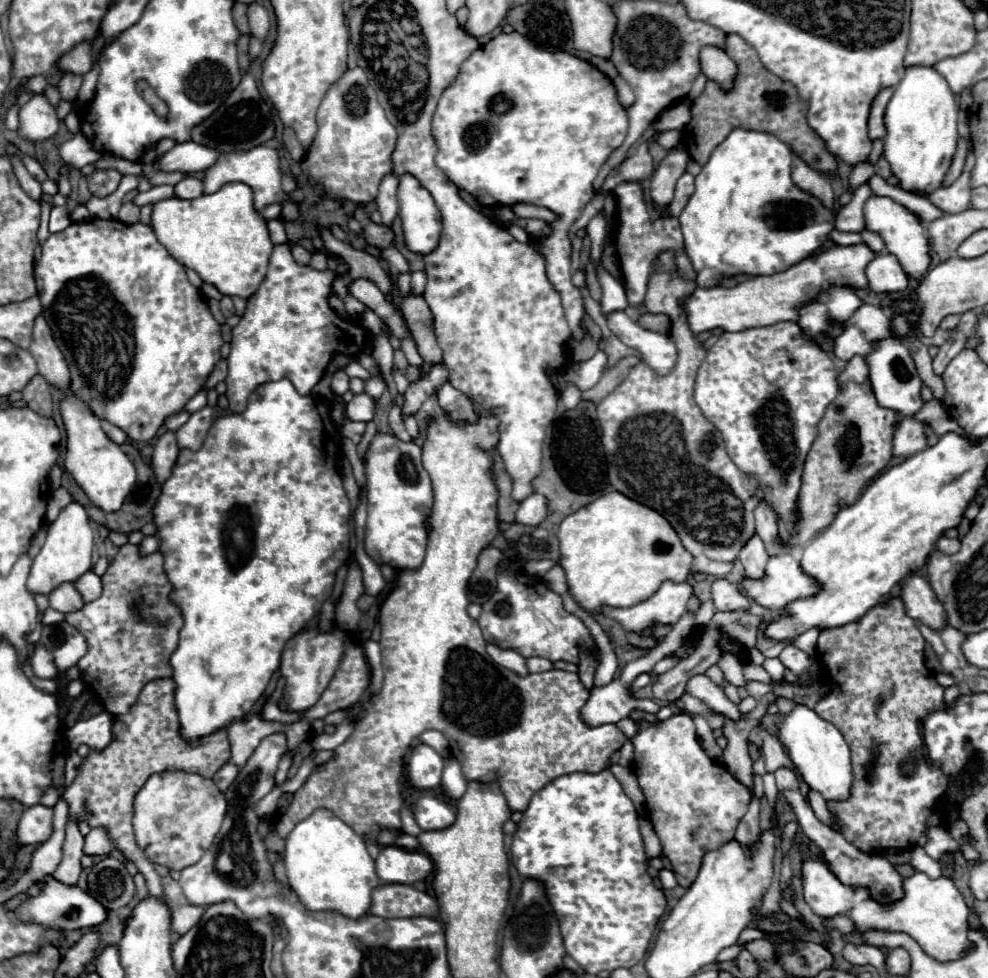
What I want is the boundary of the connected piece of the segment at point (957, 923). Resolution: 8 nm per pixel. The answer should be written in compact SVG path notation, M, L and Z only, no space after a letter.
M802 860L802 888L806 904L818 916L834 916L846 914L856 920L858 928L888 928L894 932L910 934L924 952L928 952L936 960L956 960L964 956L968 944L968 908L964 904L962 894L954 886L954 882L946 876L936 880L928 878L924 872L916 872L904 882L904 900L900 904L892 904L892 908L884 908L876 904L866 888L848 888L840 884L840 880L826 868L820 860Z

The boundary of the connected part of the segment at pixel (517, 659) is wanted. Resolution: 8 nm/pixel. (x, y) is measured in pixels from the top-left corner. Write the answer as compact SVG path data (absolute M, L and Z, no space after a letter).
M488 644L486 650L492 656L492 660L496 660L496 664L500 664L504 668L512 668L520 676L528 674L528 668L524 668L524 658L516 650L506 650L506 648L500 648L496 644Z

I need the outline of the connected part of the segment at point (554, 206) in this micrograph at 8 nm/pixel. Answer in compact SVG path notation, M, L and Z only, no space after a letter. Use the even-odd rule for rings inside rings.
M512 32L512 34L500 34L496 38L492 38L486 46L480 46L460 68L460 76L454 80L454 84L450 88L444 90L440 102L438 102L438 110L434 114L434 120L432 120L432 132L434 132L434 138L436 138L436 144L438 144L438 152L436 152L436 166L460 188L460 190L466 190L470 192L482 206L512 206L516 202L526 202L526 204L536 204L536 206L544 206L548 210L552 210L556 214L556 220L550 222L551 234L546 238L531 238L530 243L536 247L538 254L544 258L546 262L546 276L550 280L550 284L554 286L554 290L560 294L562 298L562 306L564 306L564 312L566 312L566 320L568 320L568 326L572 330L572 336L576 340L582 338L582 316L584 316L584 304L582 304L582 294L580 290L572 284L572 272L570 272L570 260L572 260L572 244L568 232L572 228L572 224L580 218L584 206L592 200L594 196L594 188L592 188L592 182L600 170L600 166L608 160L608 156L624 142L626 134L628 134L628 118L626 118L626 110L620 106L620 102L616 100L616 90L614 90L614 84L612 80L602 74L596 66L592 66L590 62L586 60L580 60L572 54L564 50L546 50L539 46L537 43L528 40L526 36L518 34L518 32Z

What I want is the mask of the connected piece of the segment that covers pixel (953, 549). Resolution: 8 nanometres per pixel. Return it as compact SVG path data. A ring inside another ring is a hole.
M942 536L942 538L938 538L936 548L942 550L944 554L956 554L960 550L960 540L958 538L946 538L946 536Z

